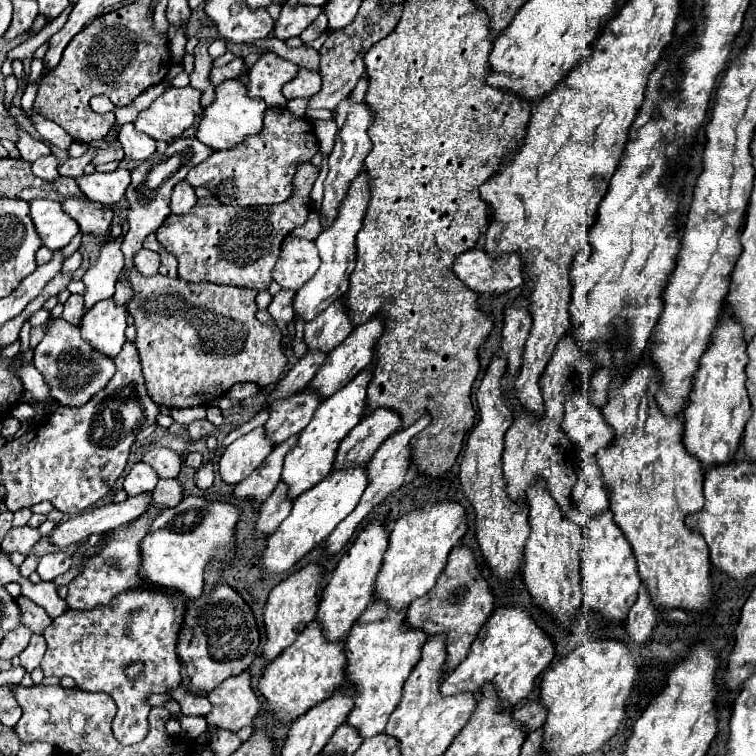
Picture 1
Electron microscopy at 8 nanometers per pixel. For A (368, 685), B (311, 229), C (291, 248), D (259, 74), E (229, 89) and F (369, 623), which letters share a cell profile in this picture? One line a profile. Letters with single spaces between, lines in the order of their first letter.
A F
B
C
D
E

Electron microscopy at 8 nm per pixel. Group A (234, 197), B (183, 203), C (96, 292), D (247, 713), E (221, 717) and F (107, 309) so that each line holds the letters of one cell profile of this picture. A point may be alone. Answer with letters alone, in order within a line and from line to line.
A
B
C
D E
F

